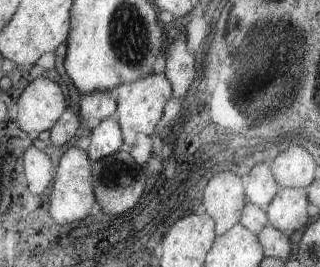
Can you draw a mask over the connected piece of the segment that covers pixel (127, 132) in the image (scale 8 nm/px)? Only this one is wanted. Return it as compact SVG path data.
M152 72L148 78L142 78L140 82L132 82L132 84L122 84L114 90L116 98L118 98L118 112L120 112L120 126L124 130L124 138L126 144L134 144L138 134L154 134L158 122L162 120L162 116L166 116L166 108L172 100L172 82L168 78L168 74L156 74Z

